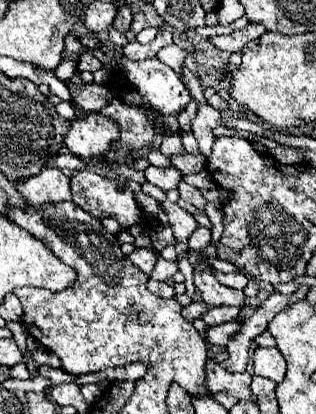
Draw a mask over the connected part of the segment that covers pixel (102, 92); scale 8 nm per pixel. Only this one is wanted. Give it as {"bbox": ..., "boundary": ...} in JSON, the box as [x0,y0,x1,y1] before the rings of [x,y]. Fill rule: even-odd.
{"bbox":[66,69,111,113],"boundary":[[[76,69],[70,79],[66,79],[66,85],[72,95],[72,103],[82,109],[84,113],[98,113],[98,109],[104,109],[104,105],[111,97],[111,91],[104,85],[96,83],[84,83],[80,77],[80,71]]]}

